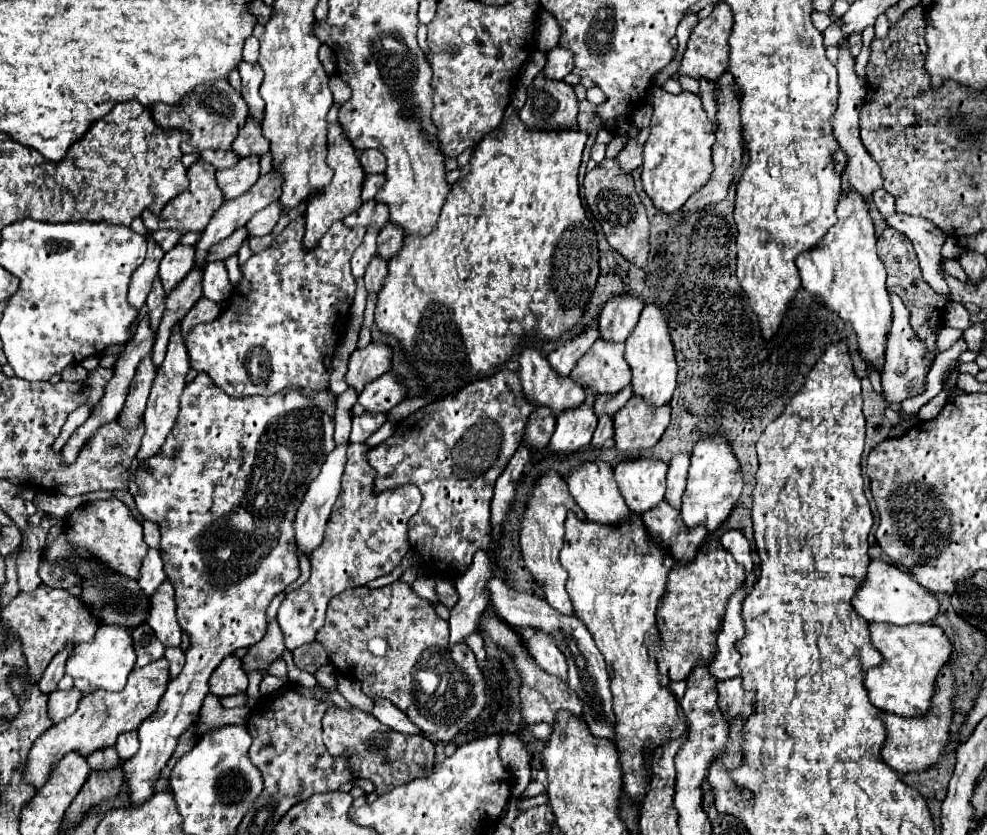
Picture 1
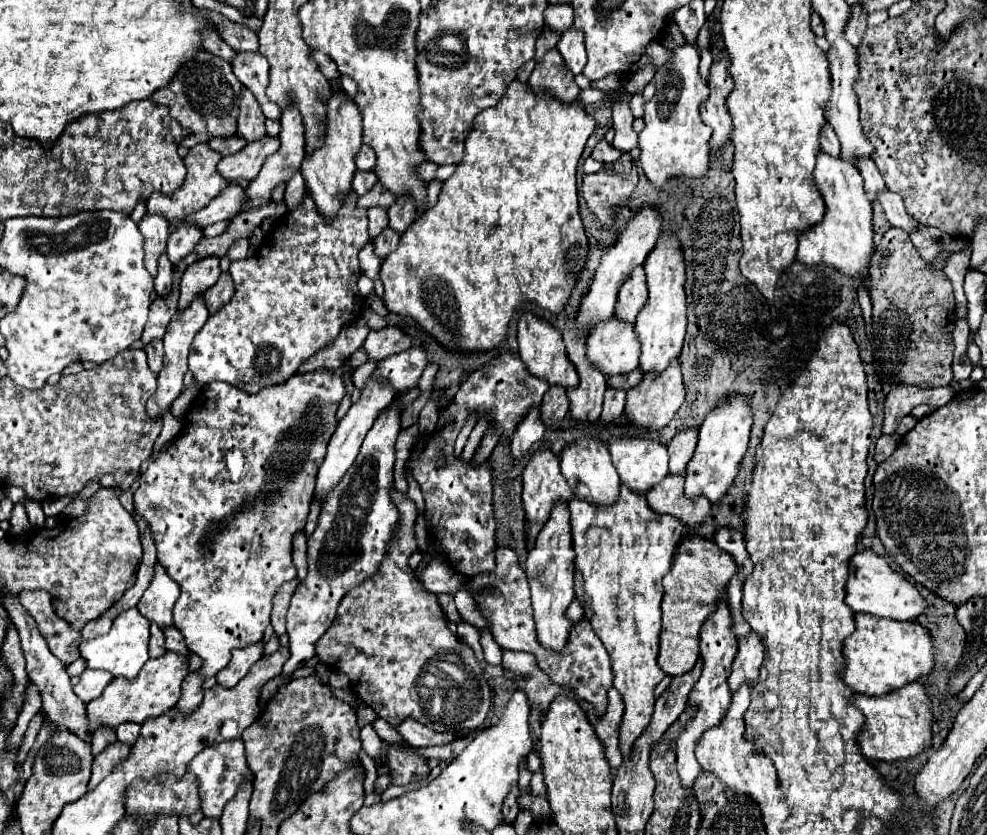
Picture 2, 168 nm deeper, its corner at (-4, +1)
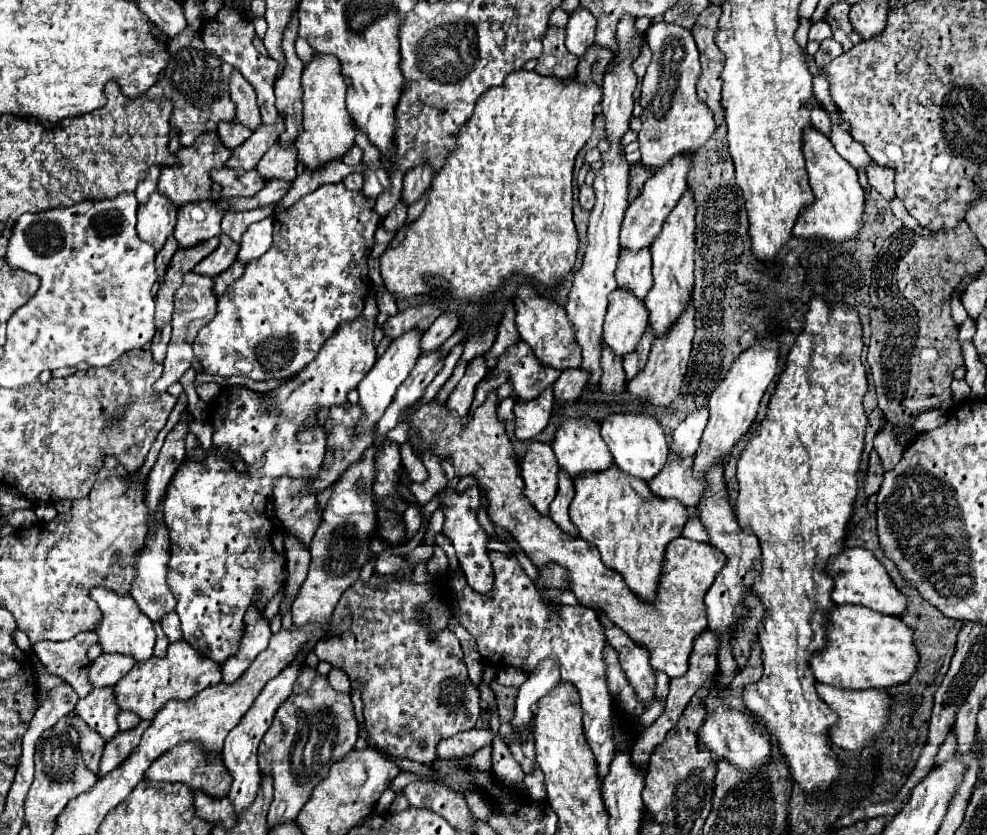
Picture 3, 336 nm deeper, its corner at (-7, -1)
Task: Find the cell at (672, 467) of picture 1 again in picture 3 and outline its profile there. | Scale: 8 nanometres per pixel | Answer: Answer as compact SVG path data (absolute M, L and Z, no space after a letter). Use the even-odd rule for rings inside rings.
M695 408L673 432L673 440L671 440L671 452L677 456L693 456L701 434L705 430L705 422L709 416L709 408Z

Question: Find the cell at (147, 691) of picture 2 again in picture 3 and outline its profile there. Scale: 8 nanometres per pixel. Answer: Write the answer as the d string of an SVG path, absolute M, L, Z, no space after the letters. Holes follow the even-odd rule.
M171 642L165 658L149 658L149 662L135 664L133 670L115 684L115 698L121 710L135 712L141 720L153 720L157 710L169 700L189 700L201 690L221 682L221 666L211 658L199 654L189 642Z

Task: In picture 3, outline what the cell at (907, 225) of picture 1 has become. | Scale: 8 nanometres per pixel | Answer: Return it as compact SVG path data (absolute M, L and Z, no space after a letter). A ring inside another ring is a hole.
M873 160L869 162L867 166L867 180L869 184L885 198L885 200L891 200L895 196L895 186L893 186L893 170L889 168L881 168L877 166Z

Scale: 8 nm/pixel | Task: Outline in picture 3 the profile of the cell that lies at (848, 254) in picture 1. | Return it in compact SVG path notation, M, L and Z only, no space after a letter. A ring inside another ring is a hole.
M809 126L803 132L803 156L809 172L809 186L813 190L813 204L805 206L793 226L797 238L827 238L835 242L851 240L859 234L865 192L857 182L857 170L837 154L831 140L817 128Z

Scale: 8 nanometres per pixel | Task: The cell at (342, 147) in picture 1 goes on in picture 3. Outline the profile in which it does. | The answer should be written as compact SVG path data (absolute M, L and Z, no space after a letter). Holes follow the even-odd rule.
M315 54L303 70L303 132L295 138L299 150L297 160L315 170L329 160L341 160L341 156L353 146L355 124L345 108L347 86L343 82L339 62L331 54Z

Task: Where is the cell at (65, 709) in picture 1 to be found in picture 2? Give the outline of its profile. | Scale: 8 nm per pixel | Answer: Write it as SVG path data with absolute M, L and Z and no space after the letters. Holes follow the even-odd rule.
M84 670L84 674L80 676L80 682L74 686L74 692L84 704L88 704L90 700L102 694L102 690L106 688L110 680L112 676L104 670Z

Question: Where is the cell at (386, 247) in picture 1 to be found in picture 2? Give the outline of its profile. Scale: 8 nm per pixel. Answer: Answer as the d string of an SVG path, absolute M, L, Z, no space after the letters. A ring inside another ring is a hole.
M398 198L390 208L388 208L388 226L394 228L394 232L400 232L404 234L406 228L414 222L414 202L412 198Z

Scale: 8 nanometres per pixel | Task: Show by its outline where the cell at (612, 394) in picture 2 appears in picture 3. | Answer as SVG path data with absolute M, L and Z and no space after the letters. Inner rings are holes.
M601 340L601 368L603 368L601 390L607 392L607 394L623 392L625 372L623 372L623 366L621 366L621 358L617 358L617 354L613 354L609 350L609 346L605 346L603 340Z

